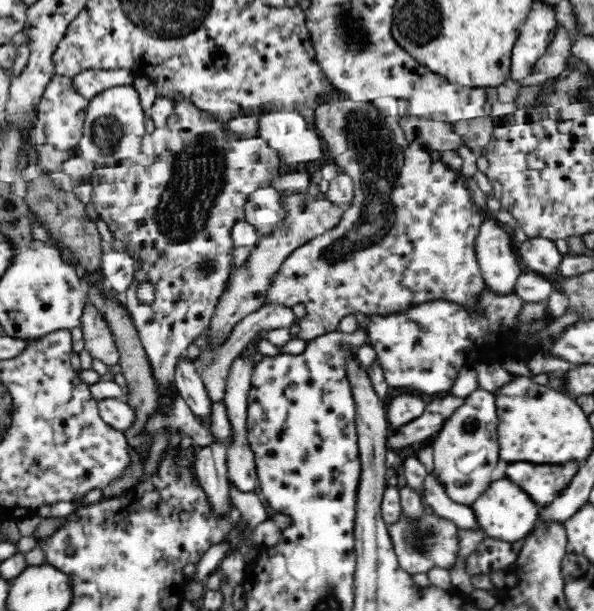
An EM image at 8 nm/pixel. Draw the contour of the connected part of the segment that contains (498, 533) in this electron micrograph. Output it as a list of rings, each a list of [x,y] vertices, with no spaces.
[[[506,478],[496,480],[472,504],[478,525],[485,536],[494,537],[504,542],[514,542],[532,530],[536,524],[537,514],[543,505],[532,502],[532,499],[519,486],[508,482]]]

